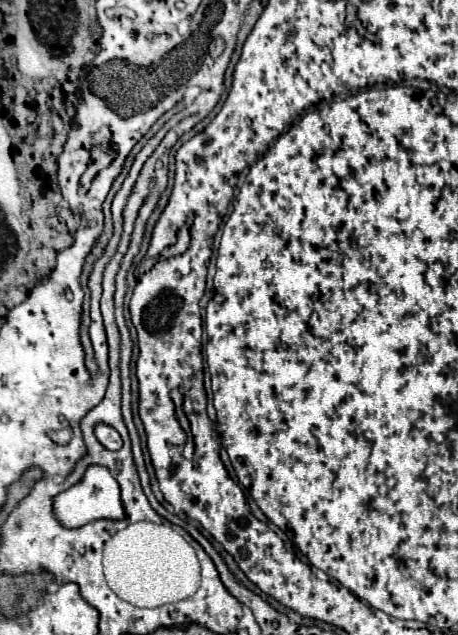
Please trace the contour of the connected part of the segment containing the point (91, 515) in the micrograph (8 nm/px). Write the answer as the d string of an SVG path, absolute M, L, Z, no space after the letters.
M91 464L77 484L59 492L53 498L53 514L63 528L81 528L95 520L123 520L123 518L127 518L125 506L121 502L119 482L101 464Z

